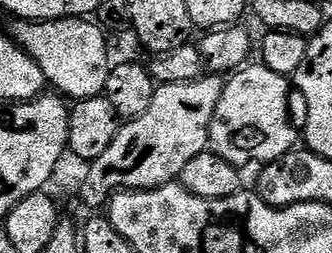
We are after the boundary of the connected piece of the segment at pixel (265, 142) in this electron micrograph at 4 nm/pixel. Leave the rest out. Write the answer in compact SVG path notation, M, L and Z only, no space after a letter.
M264 64L253 65L246 65L226 81L209 129L212 153L223 156L223 160L238 168L246 168L252 162L274 162L295 146L293 126L289 123L290 79L271 72Z

